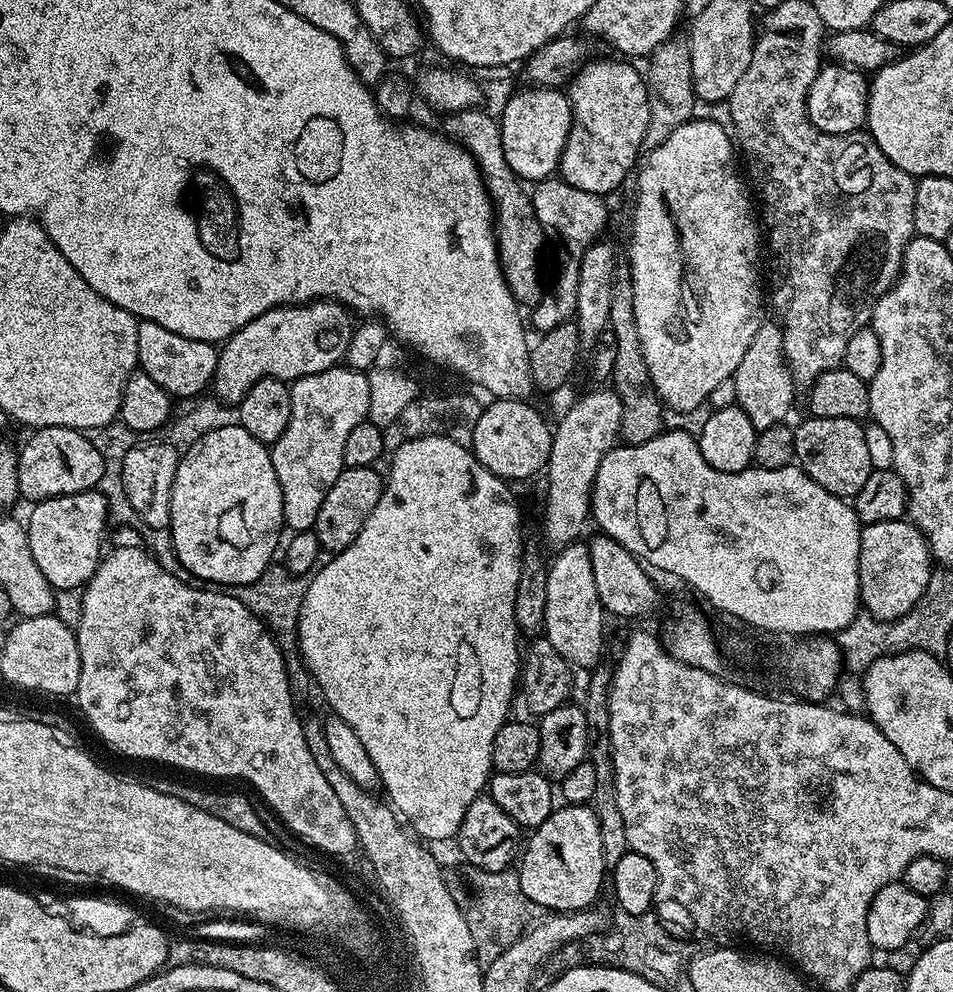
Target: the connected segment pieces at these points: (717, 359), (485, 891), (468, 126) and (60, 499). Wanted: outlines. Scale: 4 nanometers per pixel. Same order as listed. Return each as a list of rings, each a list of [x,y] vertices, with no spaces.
[[[691,119],[682,126],[678,126],[678,130],[674,130],[674,134],[670,134],[670,138],[666,138],[666,142],[662,142],[662,146],[651,149],[647,153],[648,161],[646,161],[646,156],[638,168],[640,189],[636,192],[636,209],[632,212],[632,237],[628,240],[626,263],[632,270],[634,316],[638,322],[638,338],[642,342],[644,361],[652,379],[652,385],[656,387],[661,401],[674,411],[694,410],[699,404],[707,401],[709,394],[721,382],[732,379],[732,375],[738,370],[738,362],[742,362],[742,354],[746,354],[746,346],[750,346],[754,334],[758,334],[761,323],[765,319],[764,300],[760,297],[762,228],[758,223],[757,213],[756,216],[752,213],[752,200],[748,197],[747,190],[744,189],[745,181],[742,176],[742,181],[740,181],[740,176],[736,173],[736,160],[732,157],[732,148],[734,152],[733,137],[725,125],[718,122]]]
[[[473,871],[472,896],[476,901],[467,905],[466,915],[470,934],[474,934],[474,946],[477,957],[487,962],[498,958],[502,950],[514,946],[517,936],[521,935],[529,927],[528,911],[530,905],[526,894],[520,885],[520,877],[515,871],[481,872]]]
[[[474,107],[445,115],[442,128],[451,139],[467,148],[469,154],[476,159],[480,174],[484,177],[484,187],[487,188],[494,205],[496,249],[500,251],[500,269],[517,304],[535,306],[546,295],[544,276],[540,273],[540,255],[544,252],[546,233],[540,225],[540,217],[536,214],[531,191],[525,187],[520,177],[514,174],[514,170],[510,170],[510,162],[506,162],[497,117],[487,116],[482,111],[479,107]]]
[[[89,490],[78,494],[55,496],[49,500],[41,500],[26,519],[30,550],[34,554],[34,562],[38,562],[38,570],[46,574],[46,582],[50,582],[53,590],[83,589],[94,570],[100,565],[102,551],[100,543],[104,540],[104,523],[109,523],[107,499],[99,490]]]

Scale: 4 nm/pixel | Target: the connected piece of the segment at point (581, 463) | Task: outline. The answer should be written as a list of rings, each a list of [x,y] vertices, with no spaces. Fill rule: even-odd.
[[[607,387],[600,388],[597,392],[588,392],[564,417],[560,425],[555,425],[552,433],[552,449],[546,469],[548,476],[548,497],[544,500],[544,536],[553,544],[553,549],[559,550],[567,544],[577,543],[584,532],[584,527],[590,524],[592,511],[592,484],[598,474],[598,466],[602,466],[602,458],[607,452],[617,447],[621,439],[620,427],[622,426],[622,402],[615,390]]]

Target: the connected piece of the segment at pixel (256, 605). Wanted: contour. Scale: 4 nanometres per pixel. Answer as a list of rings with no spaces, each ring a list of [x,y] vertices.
[[[279,562],[269,564],[258,579],[246,584],[224,584],[220,591],[230,598],[238,598],[240,602],[265,625],[275,638],[275,644],[283,656],[290,682],[291,698],[294,704],[302,706],[308,698],[308,690],[312,688],[312,679],[301,658],[300,639],[297,636],[298,618],[300,617],[302,602],[308,589],[308,576],[293,576],[287,567]]]

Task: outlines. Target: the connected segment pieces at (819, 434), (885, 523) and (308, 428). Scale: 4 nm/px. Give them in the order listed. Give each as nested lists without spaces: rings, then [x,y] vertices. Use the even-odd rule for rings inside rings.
[[[809,415],[807,419],[800,425],[795,425],[794,428],[796,433],[794,438],[795,463],[804,471],[809,480],[818,482],[818,486],[822,486],[822,490],[830,490],[830,494],[835,496],[855,498],[858,490],[862,490],[862,486],[866,486],[866,478],[870,478],[873,469],[870,453],[866,447],[864,424],[850,418],[818,418]]]
[[[907,518],[899,520],[883,520],[882,522],[874,522],[873,524],[866,524],[860,530],[860,549],[858,550],[858,582],[860,583],[860,603],[863,611],[871,616],[877,622],[891,622],[893,620],[901,620],[907,612],[914,607],[918,602],[918,598],[922,598],[922,594],[926,594],[926,586],[930,582],[932,573],[934,571],[934,561],[932,558],[932,551],[928,549],[928,540],[916,528],[916,525]]]
[[[337,366],[318,374],[303,376],[301,380],[293,380],[290,387],[290,426],[282,430],[282,438],[270,445],[270,451],[274,474],[278,474],[278,486],[282,490],[284,523],[289,529],[292,528],[293,533],[310,532],[316,527],[318,510],[322,510],[322,498],[326,498],[330,486],[338,482],[338,474],[345,469],[342,449],[346,447],[346,437],[350,430],[354,430],[354,426],[368,419],[370,382],[365,373],[355,372],[347,366]]]

